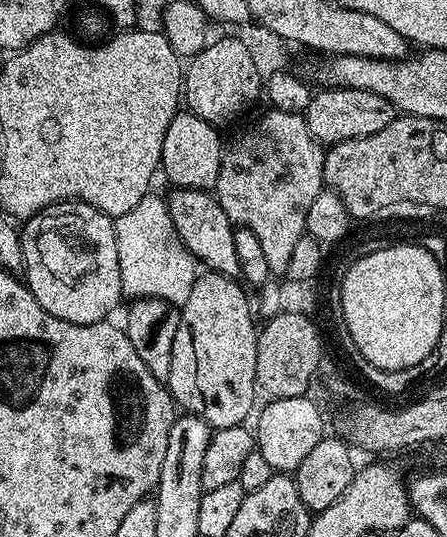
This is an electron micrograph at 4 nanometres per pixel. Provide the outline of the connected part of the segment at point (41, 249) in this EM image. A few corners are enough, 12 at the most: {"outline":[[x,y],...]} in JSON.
{"outline":[[61,201],[22,226],[25,284],[88,325],[124,300],[112,218]]}

